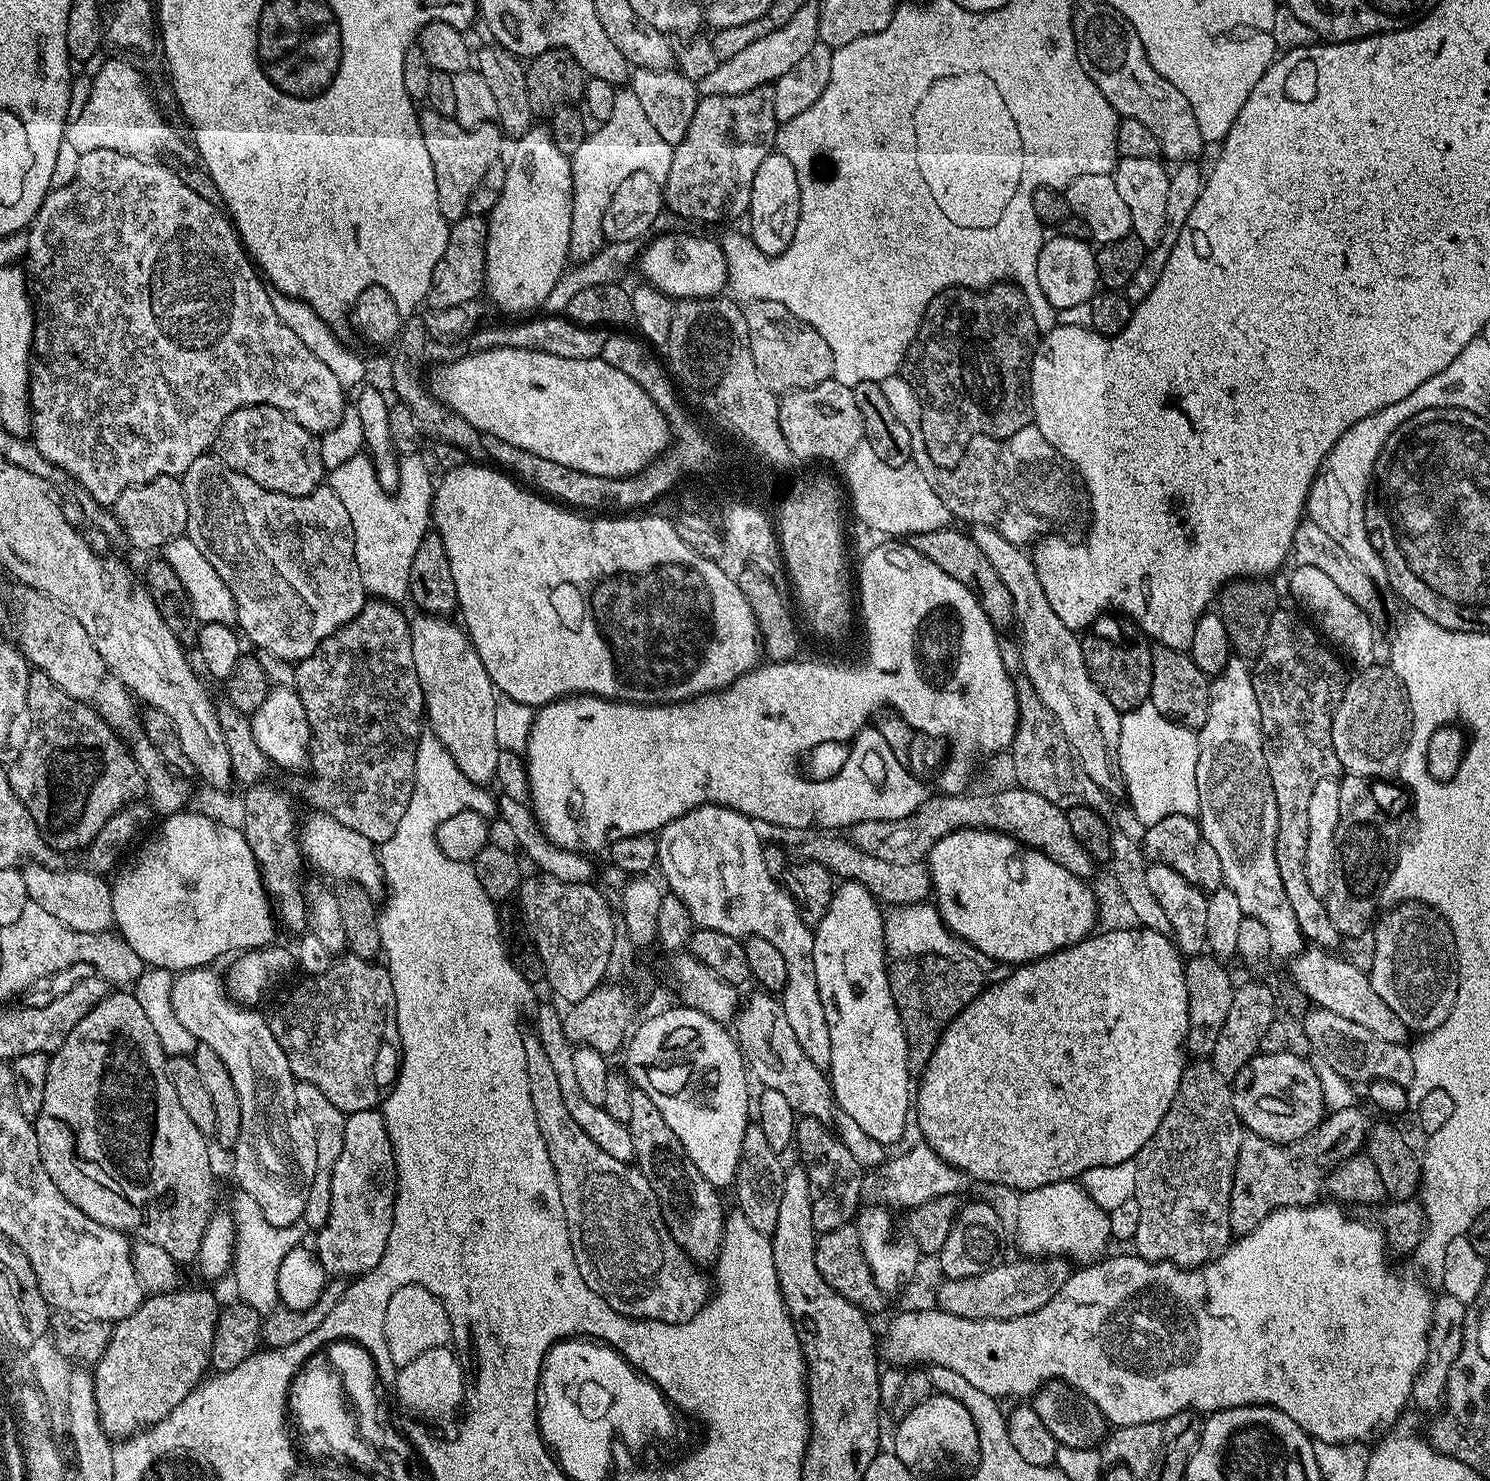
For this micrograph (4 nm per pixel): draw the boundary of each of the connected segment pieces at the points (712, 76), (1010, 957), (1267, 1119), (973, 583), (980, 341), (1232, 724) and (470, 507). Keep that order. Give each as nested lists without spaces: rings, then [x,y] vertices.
[[[805,2],[802,10],[798,10],[798,14],[794,14],[794,18],[786,22],[786,26],[774,30],[774,34],[766,34],[766,38],[758,38],[758,42],[734,54],[734,58],[719,61],[716,68],[710,70],[710,74],[706,74],[706,78],[698,81],[699,95],[701,97],[729,96],[742,94],[746,90],[775,85],[776,80],[782,78],[782,74],[786,74],[786,70],[791,70],[801,58],[806,58],[806,54],[810,54],[810,50],[818,43],[819,17],[819,7],[815,3]]]
[[[963,828],[946,834],[946,838],[942,838],[928,851],[926,865],[931,880],[931,895],[934,898],[936,896],[934,904],[939,909],[947,930],[961,941],[964,939],[966,943],[973,944],[982,955],[989,956],[992,960],[1001,960],[1002,963],[1008,964],[1007,966],[1028,964],[1032,960],[1041,960],[1043,956],[1061,952],[1069,944],[1077,944],[1079,940],[1085,940],[1087,936],[1093,935],[1097,927],[1097,902],[1093,889],[1081,877],[1070,874],[1070,870],[1058,866],[1058,862],[1054,862],[1048,856],[1043,856],[1035,848],[1029,848],[1027,844],[1021,844],[1005,832],[988,832],[985,828]]]
[[[1292,1050],[1260,1052],[1253,1056],[1250,1062],[1246,1062],[1246,1066],[1242,1066],[1242,1070],[1238,1070],[1236,1075],[1231,1077],[1232,1105],[1241,1125],[1251,1135],[1261,1136],[1276,1144],[1289,1144],[1302,1139],[1303,1136],[1310,1135],[1324,1119],[1326,1107],[1321,1083],[1321,1077],[1316,1077],[1315,1070],[1302,1057],[1295,1056]]]
[[[949,526],[926,534],[918,534],[911,537],[910,543],[914,550],[918,550],[918,554],[928,559],[928,563],[950,574],[950,578],[962,582],[962,586],[966,586],[971,592],[978,593],[982,610],[986,610],[986,614],[997,629],[1004,630],[1004,627],[1008,623],[1011,625],[1014,620],[1010,594],[1006,586],[1002,586],[1002,578],[990,566],[990,562],[982,554],[982,550],[978,550],[978,546],[971,537],[966,532],[955,532],[954,529],[955,527]]]
[[[1016,283],[991,284],[989,288],[981,288],[979,290],[962,287],[947,288],[946,291],[938,293],[933,300],[927,301],[924,310],[924,321],[921,322],[920,329],[917,332],[915,329],[914,335],[911,337],[908,355],[905,356],[902,365],[902,375],[907,380],[909,386],[914,389],[916,397],[920,400],[922,438],[926,442],[926,454],[930,454],[930,462],[934,462],[934,466],[947,470],[958,466],[958,462],[964,456],[965,450],[968,449],[970,438],[989,436],[995,440],[1005,440],[1010,434],[1018,434],[1018,430],[1022,430],[1027,424],[1033,423],[1028,373],[1032,370],[1032,354],[1036,351],[1038,331],[1026,294],[1023,293]]]
[[[1230,658],[1222,671],[1210,680],[1208,693],[1208,717],[1198,730],[1200,757],[1196,767],[1196,781],[1200,791],[1198,823],[1203,843],[1218,850],[1218,862],[1222,862],[1224,884],[1238,898],[1245,916],[1252,916],[1270,934],[1270,946],[1278,957],[1295,957],[1306,948],[1304,934],[1290,910],[1282,878],[1278,874],[1276,861],[1276,835],[1278,834],[1278,806],[1272,793],[1272,783],[1268,777],[1268,767],[1264,757],[1264,733],[1260,727],[1260,707],[1254,694],[1252,672],[1249,665],[1239,658]]]
[[[461,462],[456,465],[455,468],[451,468],[449,472],[445,472],[443,476],[439,477],[438,483],[434,488],[430,520],[434,525],[434,531],[442,538],[442,546],[448,559],[450,574],[456,587],[458,616],[461,616],[459,619],[462,621],[463,627],[468,633],[468,638],[472,641],[472,645],[476,647],[478,658],[482,658],[482,666],[486,670],[488,677],[492,680],[493,688],[496,689],[501,697],[507,697],[514,702],[525,704],[533,710],[539,710],[543,708],[545,704],[549,704],[555,700],[563,700],[565,696],[574,696],[577,694],[600,696],[604,700],[619,700],[626,704],[679,704],[681,700],[693,700],[696,696],[702,696],[706,692],[714,692],[722,688],[727,688],[729,684],[733,684],[742,674],[746,674],[751,668],[757,667],[758,659],[756,660],[756,655],[758,657],[761,655],[762,645],[756,631],[756,619],[750,610],[750,606],[746,602],[746,598],[742,598],[742,590],[736,585],[736,581],[731,575],[727,576],[727,574],[720,569],[721,565],[717,563],[717,561],[707,560],[698,554],[694,554],[694,550],[690,550],[690,546],[686,546],[686,542],[682,542],[682,538],[678,538],[676,525],[671,519],[668,521],[664,516],[644,516],[641,520],[626,520],[630,518],[587,520],[587,518],[589,518],[587,515],[577,514],[575,511],[569,510],[567,507],[561,506],[559,503],[553,502],[551,499],[529,490],[527,487],[521,486],[511,475],[505,474],[495,467],[489,467],[490,468],[483,468],[480,464]]]

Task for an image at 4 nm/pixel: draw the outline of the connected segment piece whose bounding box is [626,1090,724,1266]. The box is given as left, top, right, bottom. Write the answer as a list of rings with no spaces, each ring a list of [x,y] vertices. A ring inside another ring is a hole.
[[[632,1090],[629,1096],[631,1115],[626,1127],[634,1142],[635,1167],[648,1183],[651,1195],[659,1202],[660,1213],[676,1245],[692,1259],[693,1264],[715,1265],[720,1255],[720,1244],[724,1240],[722,1204],[712,1204],[712,1200],[708,1200],[708,1204],[688,1204],[688,1192],[684,1192],[684,1196],[676,1196],[676,1208],[680,1208],[680,1216],[672,1216],[672,1172],[692,1172],[695,1166],[684,1155],[678,1138],[674,1138],[674,1130],[666,1126],[666,1118],[662,1118],[658,1106],[650,1102],[647,1094]]]

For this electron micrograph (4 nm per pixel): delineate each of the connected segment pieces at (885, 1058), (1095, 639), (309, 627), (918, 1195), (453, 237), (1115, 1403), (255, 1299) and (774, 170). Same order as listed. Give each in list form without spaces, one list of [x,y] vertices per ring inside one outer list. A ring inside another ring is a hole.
[[[844,880],[839,887],[832,893],[832,901],[826,910],[826,914],[820,919],[819,924],[814,928],[814,954],[812,961],[814,962],[814,978],[818,982],[818,998],[822,998],[822,1006],[826,1014],[826,1026],[830,1030],[830,1062],[826,1069],[827,1075],[830,1077],[832,1085],[832,1099],[835,1107],[840,1108],[845,1113],[847,1119],[858,1122],[858,1126],[866,1134],[870,1134],[870,1138],[874,1138],[879,1144],[891,1146],[896,1144],[904,1136],[904,1127],[910,1124],[910,1088],[908,1092],[908,1079],[910,1073],[906,1066],[906,1034],[902,1026],[902,1018],[898,1014],[898,1010],[894,1006],[894,998],[890,994],[890,982],[888,981],[889,961],[886,959],[886,949],[884,946],[884,918],[885,913],[880,909],[881,905],[877,898],[871,895],[863,884],[856,884],[853,880]]]
[[[1116,614],[1102,615],[1093,622],[1091,628],[1087,629],[1080,645],[1082,646],[1082,658],[1086,658],[1086,670],[1090,678],[1100,687],[1102,694],[1110,698],[1110,706],[1114,706],[1117,712],[1121,714],[1132,712],[1138,706],[1149,703],[1153,645],[1131,620],[1121,618]]]
[[[214,454],[199,456],[184,472],[182,483],[184,497],[186,498],[186,514],[188,515],[186,535],[188,539],[194,542],[194,546],[198,546],[202,558],[206,558],[206,562],[210,562],[210,566],[214,566],[214,570],[218,570],[218,578],[222,578],[222,582],[226,582],[226,586],[236,603],[235,623],[240,624],[241,629],[239,628],[239,631],[243,633],[246,640],[246,635],[248,635],[249,642],[257,644],[257,649],[260,652],[268,652],[270,655],[278,657],[278,659],[289,662],[305,660],[310,654],[314,654],[314,650],[323,640],[330,638],[330,634],[334,634],[342,626],[346,626],[346,622],[350,622],[364,609],[366,593],[356,565],[352,523],[350,522],[350,516],[346,514],[346,506],[342,506],[342,502],[332,493],[331,488],[327,486],[318,487],[309,496],[278,494],[274,490],[266,490],[250,478],[230,470]]]
[[[917,1142],[909,1150],[908,1156],[885,1159],[879,1167],[869,1171],[864,1177],[862,1196],[872,1206],[883,1206],[889,1210],[911,1210],[934,1198],[960,1196],[967,1184],[970,1184],[969,1177],[947,1164],[929,1144]]]
[[[465,214],[460,220],[451,221],[446,250],[442,250],[438,266],[434,266],[432,288],[428,291],[427,303],[433,309],[471,305],[477,299],[475,296],[485,291],[484,263],[487,241],[488,222],[485,217]]]
[[[1324,1203],[1305,1204],[1303,1208],[1280,1208],[1277,1212],[1270,1213],[1253,1232],[1239,1237],[1229,1244],[1217,1260],[1203,1264],[1200,1268],[1180,1268],[1177,1264],[1144,1260],[1135,1254],[1085,1263],[1077,1267],[1066,1286],[1062,1286],[1062,1290],[1058,1290],[1058,1294],[1054,1294],[1054,1298],[1050,1298],[1050,1302],[1046,1302],[1042,1310],[1034,1310],[1034,1314],[1009,1320],[975,1320],[958,1318],[935,1306],[920,1308],[917,1312],[900,1312],[889,1322],[884,1336],[882,1332],[883,1359],[888,1359],[892,1364],[906,1364],[905,1366],[937,1364],[937,1369],[954,1370],[954,1374],[962,1374],[963,1380],[982,1390],[982,1394],[997,1398],[1028,1398],[1049,1382],[1063,1382],[1090,1401],[1109,1425],[1117,1428],[1135,1424],[1160,1424],[1174,1414],[1189,1410],[1197,1414],[1211,1414],[1220,1412],[1223,1408],[1269,1404],[1294,1418],[1294,1422],[1298,1422],[1300,1429],[1308,1433],[1313,1441],[1321,1444],[1367,1441],[1379,1429],[1376,1428],[1379,1424],[1384,1427],[1381,1429],[1391,1429],[1401,1419],[1403,1412],[1400,1411],[1409,1407],[1412,1387],[1428,1357],[1428,1327],[1434,1296],[1424,1289],[1423,1279],[1415,1280],[1404,1272],[1395,1272],[1388,1265],[1390,1256],[1378,1227],[1363,1224],[1360,1220],[1351,1220],[1339,1203]]]
[[[236,1194],[232,1200],[230,1219],[235,1225],[236,1242],[233,1248],[232,1279],[238,1294],[237,1299],[261,1316],[272,1312],[278,1305],[277,1274],[282,1259],[290,1250],[299,1247],[305,1240],[303,1225],[291,1224],[290,1227],[270,1226],[258,1210],[252,1198],[243,1194]]]
[[[777,150],[772,151],[762,166],[758,166],[758,174],[754,174],[750,206],[746,213],[747,219],[752,219],[751,238],[762,254],[777,256],[786,250],[786,246],[790,246],[794,230],[798,230],[799,202],[798,177],[794,166],[790,166],[790,158]]]

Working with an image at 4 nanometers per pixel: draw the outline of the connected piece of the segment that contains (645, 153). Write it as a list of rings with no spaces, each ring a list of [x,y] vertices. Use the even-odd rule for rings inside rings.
[[[620,90],[614,98],[613,112],[599,125],[597,132],[589,131],[578,150],[570,156],[572,161],[572,221],[570,222],[569,257],[573,261],[591,258],[606,241],[602,234],[602,214],[610,206],[610,198],[630,174],[645,167],[644,160],[667,161],[670,146],[658,138],[658,130],[650,126],[642,106],[631,90]]]

